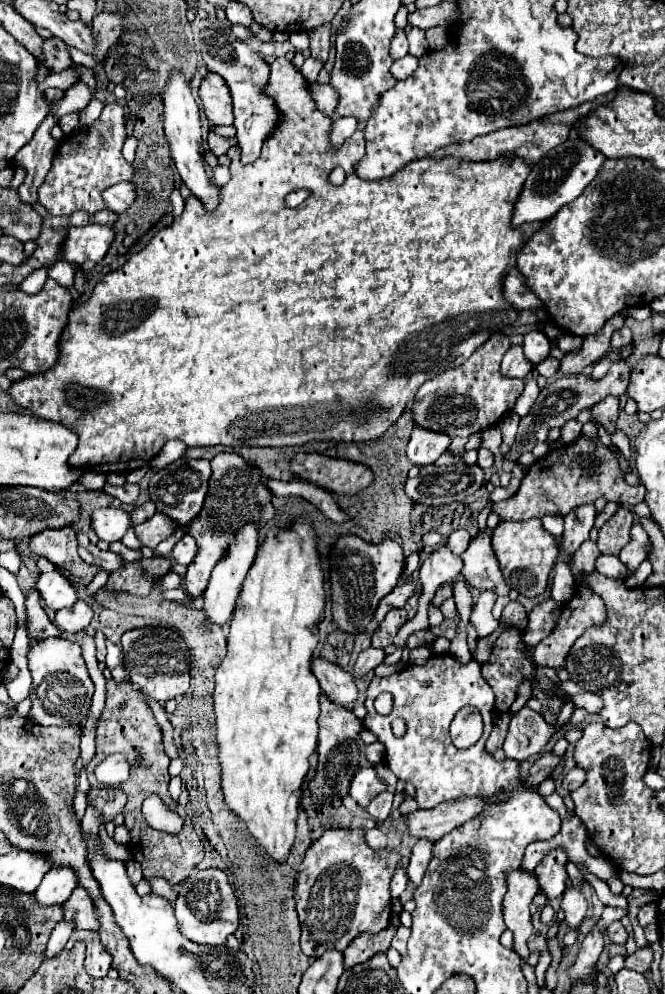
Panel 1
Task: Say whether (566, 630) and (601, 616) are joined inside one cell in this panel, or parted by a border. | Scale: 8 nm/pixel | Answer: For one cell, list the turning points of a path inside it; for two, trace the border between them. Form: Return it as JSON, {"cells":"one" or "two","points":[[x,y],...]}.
{"cells":"one","points":[[574,632],[587,613]]}

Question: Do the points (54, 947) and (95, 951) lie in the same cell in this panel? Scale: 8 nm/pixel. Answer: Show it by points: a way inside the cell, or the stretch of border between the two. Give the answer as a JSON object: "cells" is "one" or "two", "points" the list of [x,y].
{"cells":"two","points":[[64,950],[67,941],[69,941],[71,935],[76,931],[76,929]]}

